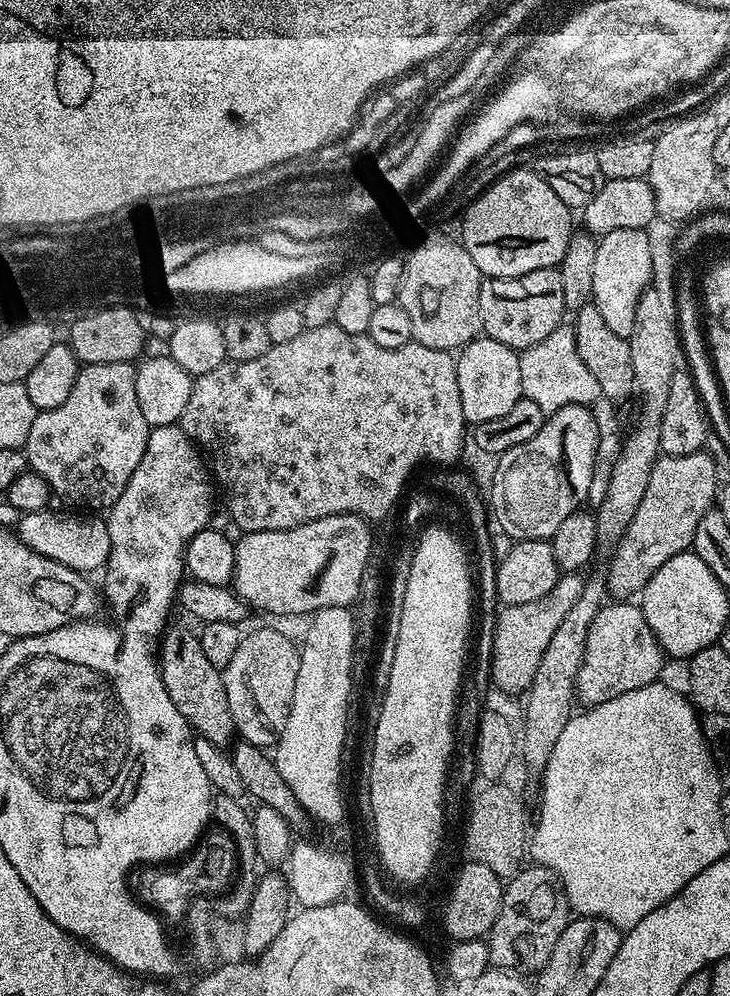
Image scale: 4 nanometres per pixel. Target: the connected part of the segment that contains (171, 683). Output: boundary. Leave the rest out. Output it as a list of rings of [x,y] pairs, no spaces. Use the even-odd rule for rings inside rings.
[[[171,625],[159,639],[157,667],[167,693],[178,712],[199,736],[206,737],[214,744],[227,745],[227,741],[237,735],[231,718],[228,697],[221,669],[216,668],[202,651],[199,635],[180,626]]]

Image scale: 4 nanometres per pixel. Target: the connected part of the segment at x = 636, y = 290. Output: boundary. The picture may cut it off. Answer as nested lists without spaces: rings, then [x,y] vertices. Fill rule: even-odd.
[[[623,228],[599,237],[594,265],[591,303],[598,308],[606,326],[614,334],[627,338],[634,327],[634,312],[643,292],[653,283],[654,265],[650,256],[650,238],[642,228]]]

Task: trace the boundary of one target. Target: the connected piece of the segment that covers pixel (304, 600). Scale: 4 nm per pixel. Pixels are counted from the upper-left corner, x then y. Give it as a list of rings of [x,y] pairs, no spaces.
[[[348,512],[318,518],[290,530],[245,532],[239,537],[241,540],[235,541],[234,591],[249,609],[257,613],[302,614],[323,608],[348,608],[357,603],[360,595],[360,583],[371,553],[373,533],[369,521],[363,516],[351,516]]]

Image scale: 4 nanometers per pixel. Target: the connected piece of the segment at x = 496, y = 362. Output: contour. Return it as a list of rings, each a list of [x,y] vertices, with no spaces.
[[[481,334],[459,349],[455,362],[465,425],[475,426],[490,422],[501,414],[507,414],[514,407],[514,402],[522,399],[522,366],[517,349],[502,342],[494,342],[494,338]]]

